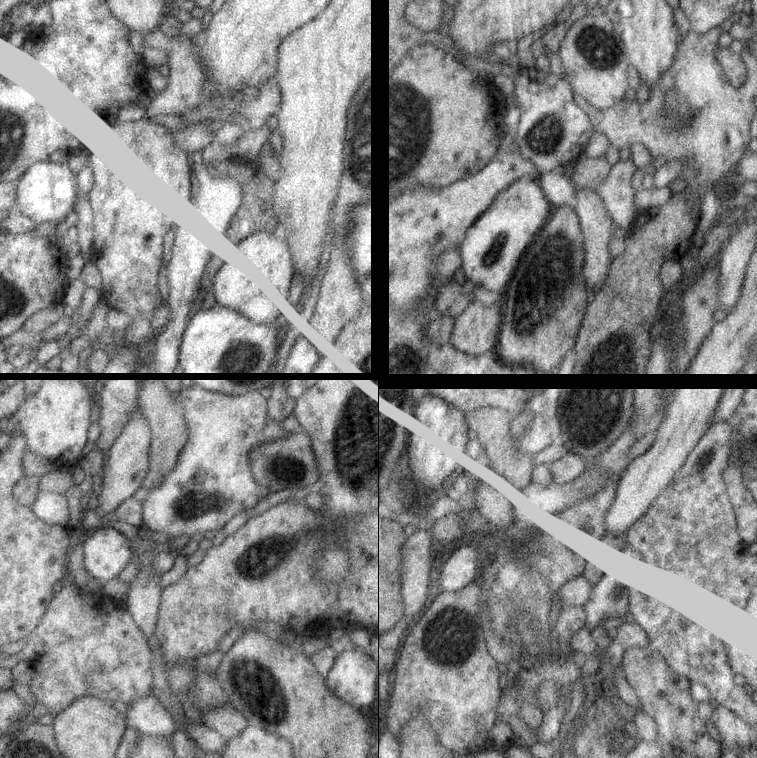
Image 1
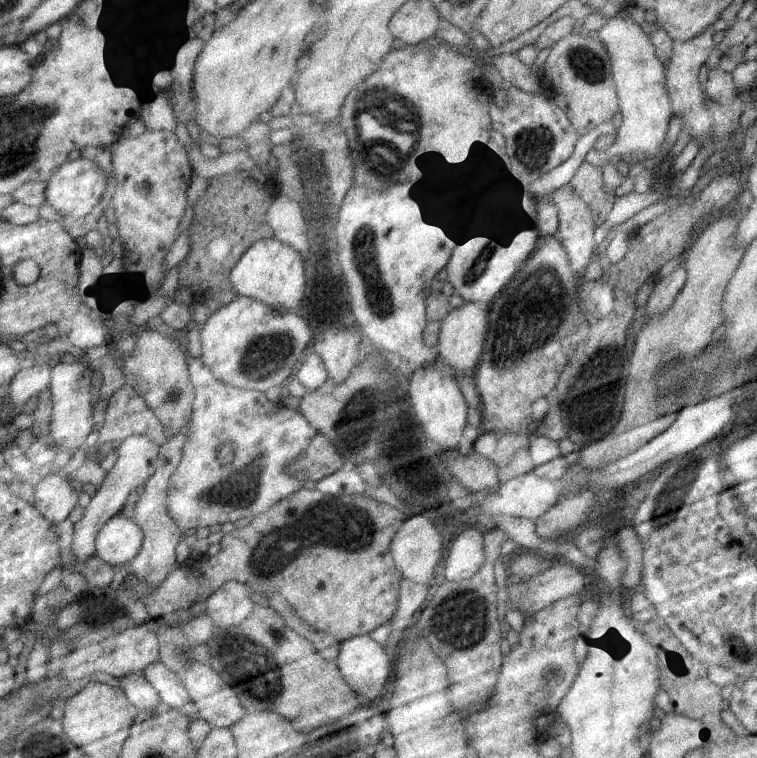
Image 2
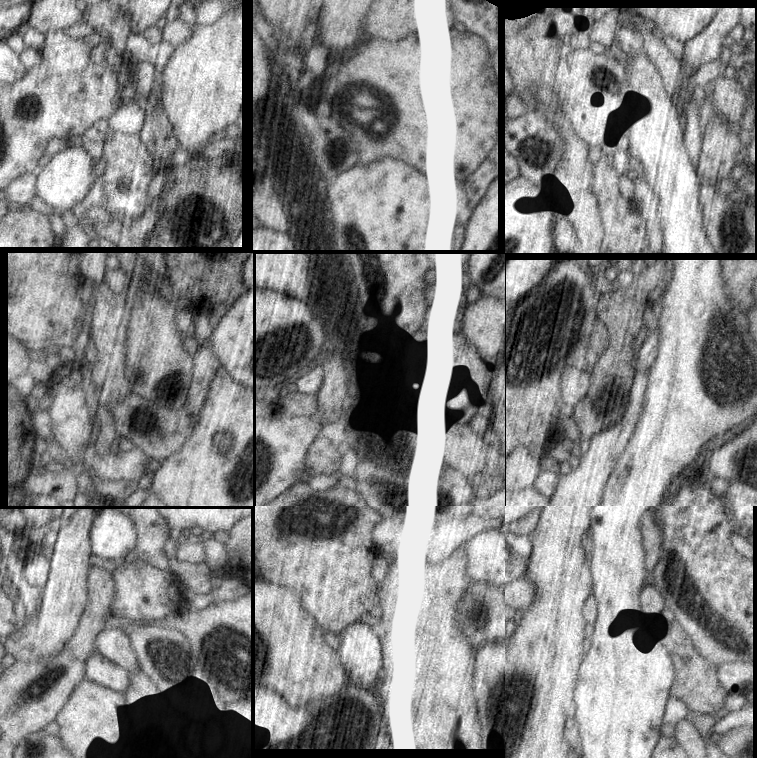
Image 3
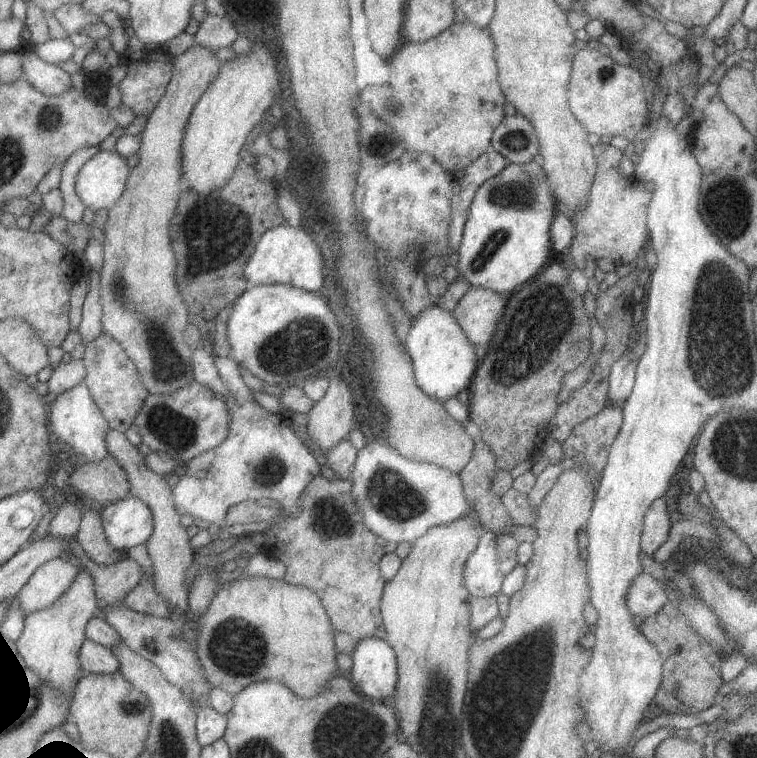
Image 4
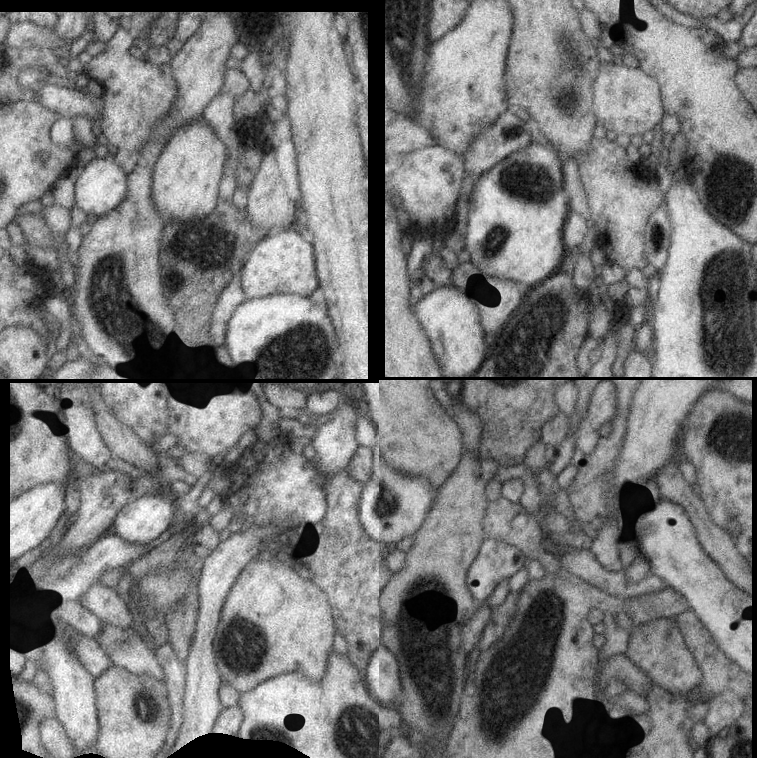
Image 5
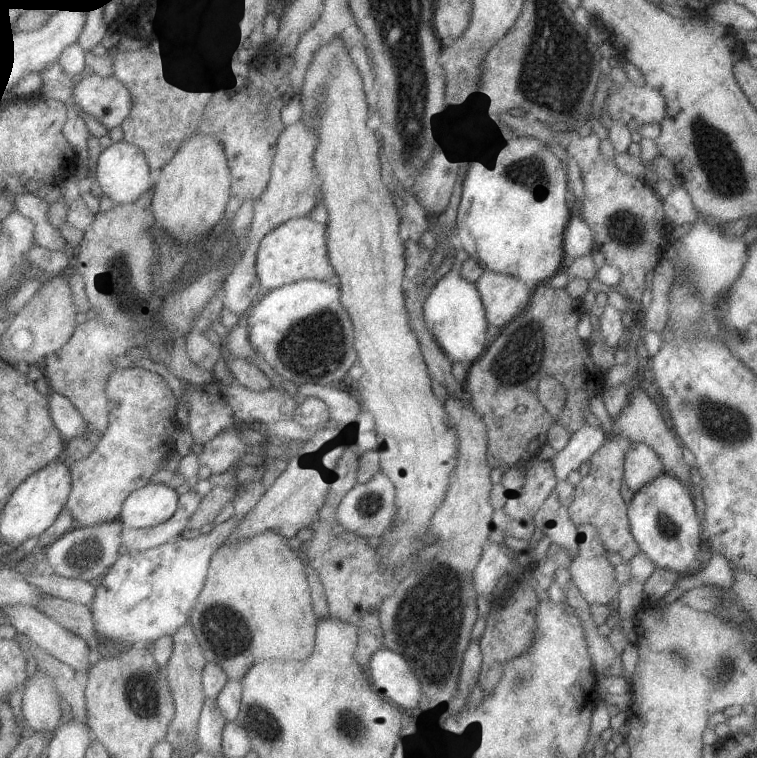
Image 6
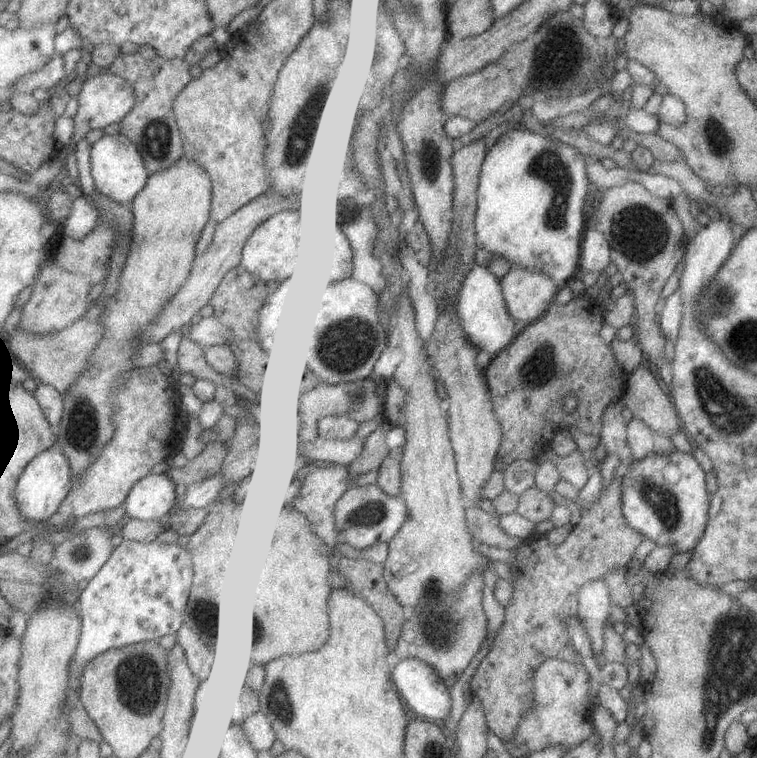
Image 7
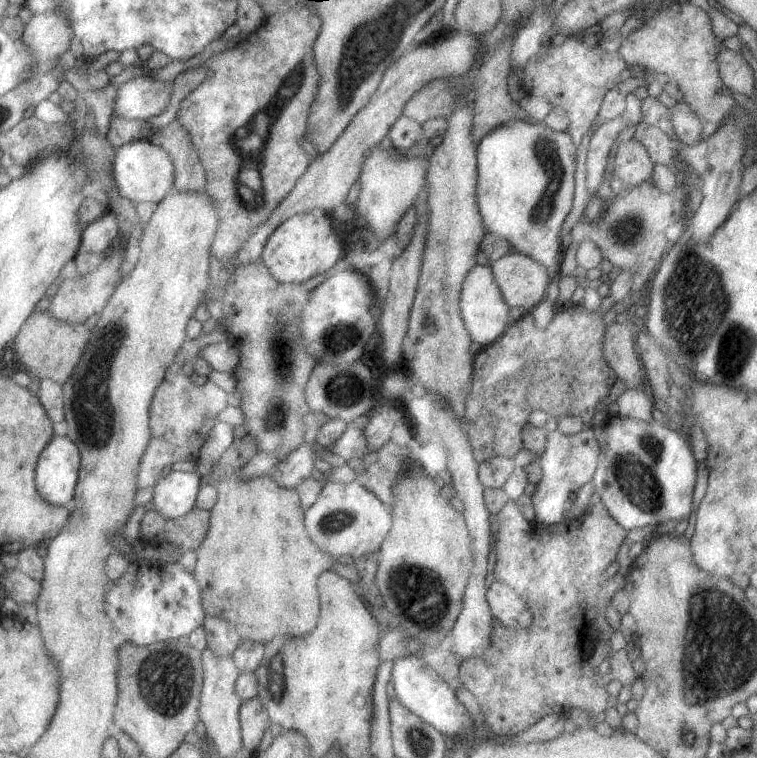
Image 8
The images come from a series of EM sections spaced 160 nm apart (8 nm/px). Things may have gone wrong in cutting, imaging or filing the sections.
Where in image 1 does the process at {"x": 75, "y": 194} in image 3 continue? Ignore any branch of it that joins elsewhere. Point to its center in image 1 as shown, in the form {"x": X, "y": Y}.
{"x": 50, "y": 192}

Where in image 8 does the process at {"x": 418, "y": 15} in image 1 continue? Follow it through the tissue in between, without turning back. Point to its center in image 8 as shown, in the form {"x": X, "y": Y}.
{"x": 479, "y": 9}

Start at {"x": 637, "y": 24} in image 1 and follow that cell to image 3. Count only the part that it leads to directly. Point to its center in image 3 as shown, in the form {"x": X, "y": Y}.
{"x": 708, "y": 375}

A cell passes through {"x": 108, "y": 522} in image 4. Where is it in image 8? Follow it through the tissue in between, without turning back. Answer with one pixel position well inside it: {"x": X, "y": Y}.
{"x": 175, "y": 496}

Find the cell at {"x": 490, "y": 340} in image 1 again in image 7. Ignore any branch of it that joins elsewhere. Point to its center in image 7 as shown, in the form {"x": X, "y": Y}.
{"x": 528, "y": 294}

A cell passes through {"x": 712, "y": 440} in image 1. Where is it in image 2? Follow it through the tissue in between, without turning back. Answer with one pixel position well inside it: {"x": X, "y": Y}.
{"x": 702, "y": 584}

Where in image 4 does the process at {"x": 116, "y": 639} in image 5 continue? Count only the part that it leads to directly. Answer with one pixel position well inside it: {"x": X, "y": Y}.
{"x": 178, "y": 752}

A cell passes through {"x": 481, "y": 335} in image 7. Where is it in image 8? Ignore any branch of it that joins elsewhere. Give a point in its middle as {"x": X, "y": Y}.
{"x": 486, "y": 316}

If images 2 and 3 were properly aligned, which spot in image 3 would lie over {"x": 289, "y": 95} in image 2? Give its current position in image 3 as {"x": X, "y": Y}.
{"x": 265, "y": 91}

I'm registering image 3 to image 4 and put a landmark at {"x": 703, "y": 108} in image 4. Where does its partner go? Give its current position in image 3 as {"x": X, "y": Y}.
{"x": 703, "y": 115}

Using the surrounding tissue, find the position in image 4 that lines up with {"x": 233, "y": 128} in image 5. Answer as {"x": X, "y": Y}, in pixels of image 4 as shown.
{"x": 244, "y": 116}

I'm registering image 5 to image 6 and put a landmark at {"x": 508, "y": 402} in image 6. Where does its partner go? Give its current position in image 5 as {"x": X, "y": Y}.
{"x": 503, "y": 402}

